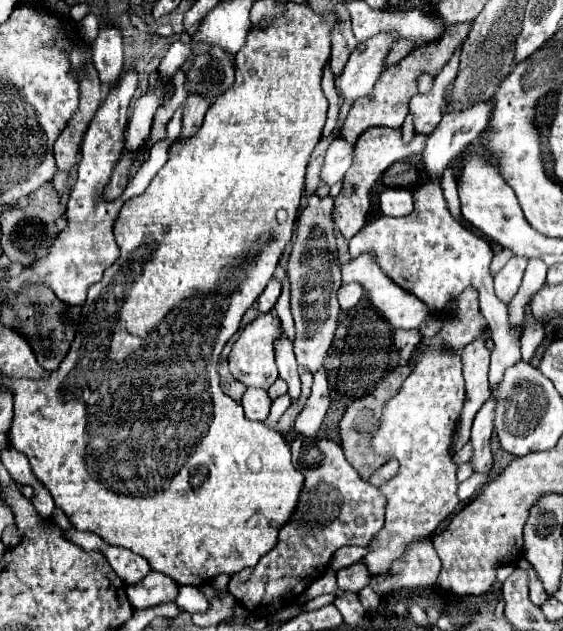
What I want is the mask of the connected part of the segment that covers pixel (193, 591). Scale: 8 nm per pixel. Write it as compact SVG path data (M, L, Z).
M178 584L174 604L180 608L180 612L190 612L190 614L208 610L208 600L206 600L202 588L192 586L192 584Z

